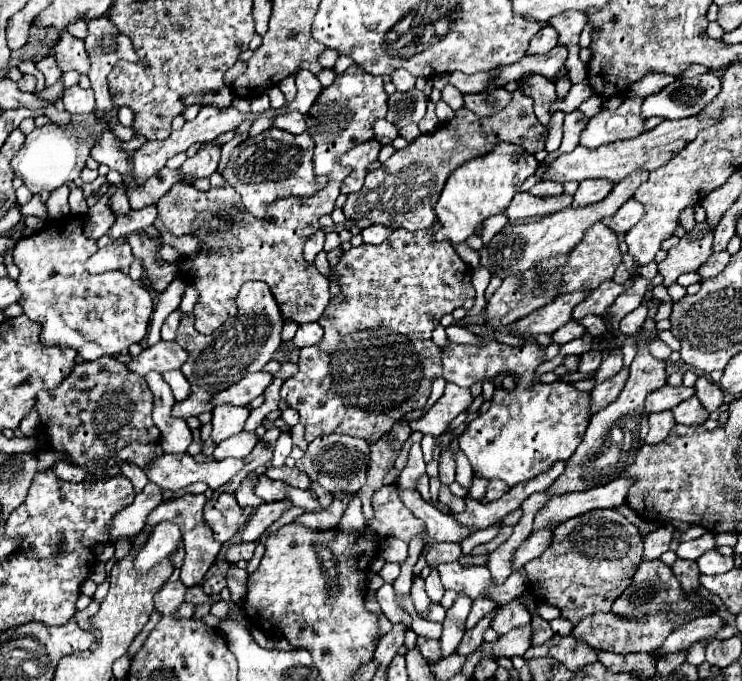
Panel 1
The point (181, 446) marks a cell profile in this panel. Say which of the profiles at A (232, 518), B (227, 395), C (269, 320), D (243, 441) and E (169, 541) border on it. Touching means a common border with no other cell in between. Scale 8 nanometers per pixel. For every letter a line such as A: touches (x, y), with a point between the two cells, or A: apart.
A: apart
B: apart
C: touches (175, 416)
D: apart
E: apart

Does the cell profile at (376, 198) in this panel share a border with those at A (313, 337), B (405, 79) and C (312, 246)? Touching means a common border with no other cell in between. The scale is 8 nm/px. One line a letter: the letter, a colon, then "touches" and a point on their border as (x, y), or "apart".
A: apart
B: apart
C: apart

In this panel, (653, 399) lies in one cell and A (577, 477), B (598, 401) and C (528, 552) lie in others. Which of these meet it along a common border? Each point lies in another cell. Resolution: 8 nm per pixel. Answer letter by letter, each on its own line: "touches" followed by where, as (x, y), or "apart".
A: touches (646, 396)
B: apart
C: apart

